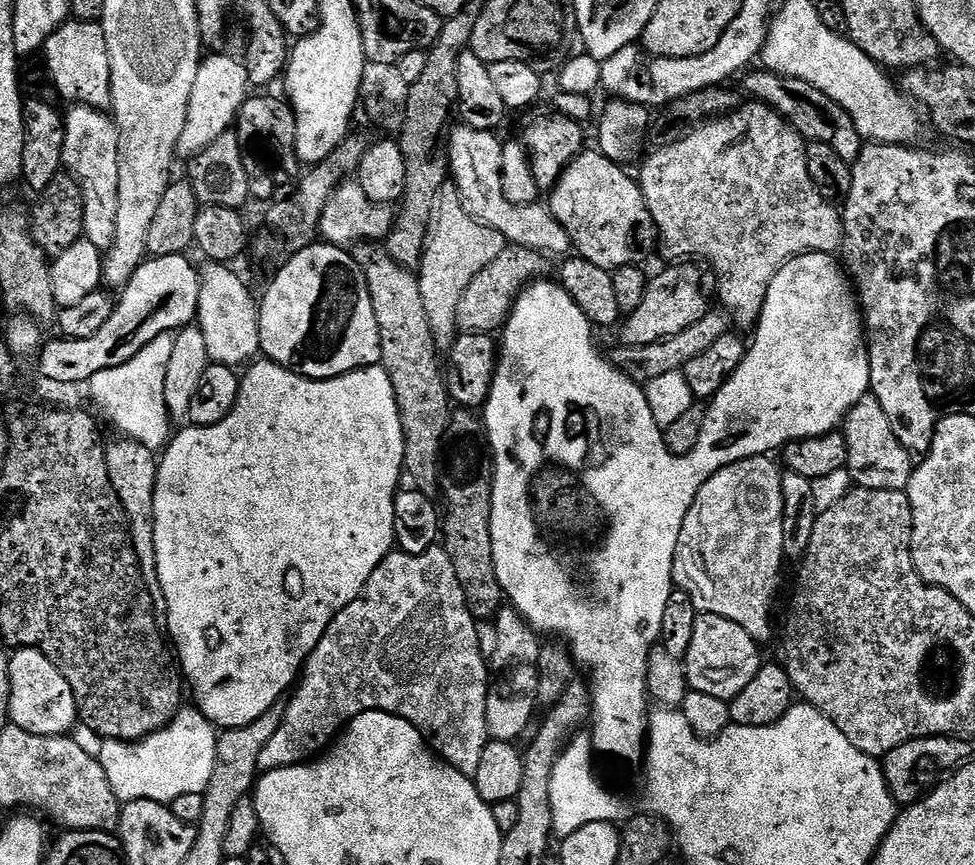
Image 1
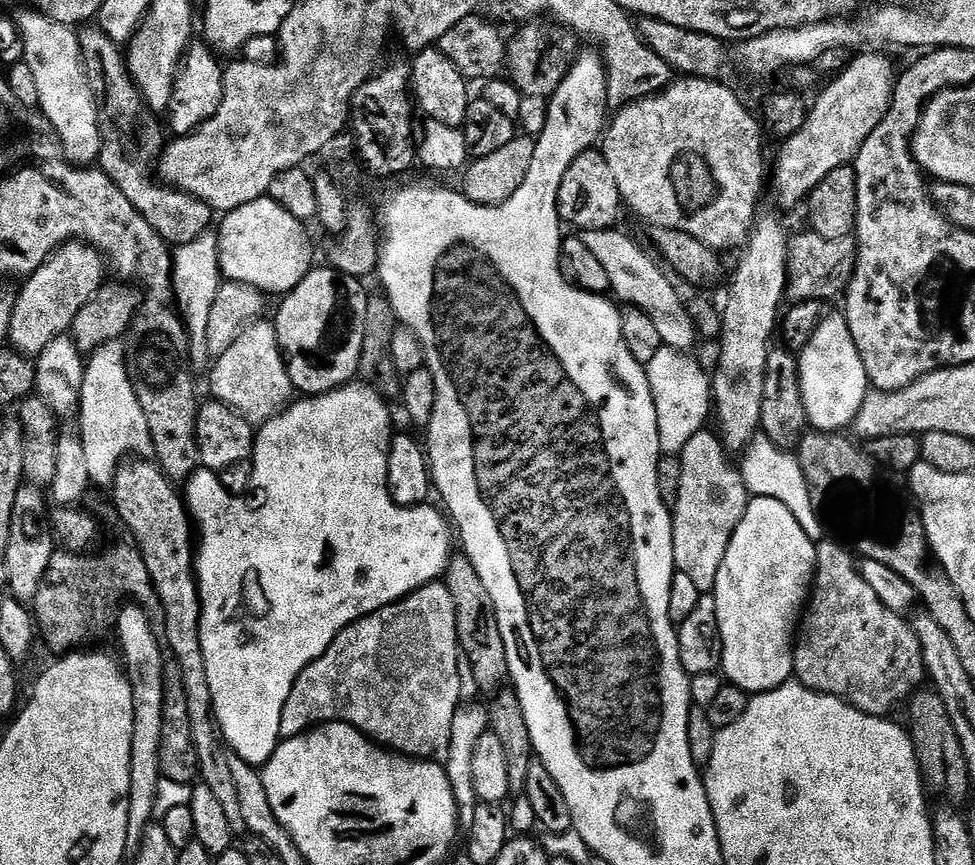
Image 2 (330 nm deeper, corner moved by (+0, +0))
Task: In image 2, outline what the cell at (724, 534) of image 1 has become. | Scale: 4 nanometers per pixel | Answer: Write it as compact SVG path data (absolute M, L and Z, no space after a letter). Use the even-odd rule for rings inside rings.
M705 430L694 434L694 438L686 442L678 455L682 466L682 486L672 512L674 562L677 572L686 574L698 586L701 594L708 594L715 589L718 566L722 566L722 558L726 558L726 546L730 546L730 538L734 538L734 530L738 530L738 522L742 522L746 514L750 495L741 469L735 463L732 465L733 457L715 431Z

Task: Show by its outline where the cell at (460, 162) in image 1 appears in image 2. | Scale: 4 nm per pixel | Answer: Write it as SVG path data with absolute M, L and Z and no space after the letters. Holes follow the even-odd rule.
M619 227L604 228L601 232L585 231L582 236L586 246L593 251L594 258L598 258L598 262L605 267L606 275L610 278L610 289L616 292L615 299L625 300L625 305L650 314L658 329L661 345L677 348L679 352L692 350L698 341L696 323L692 321L687 303L683 299L680 301L675 286L668 281L669 273L663 267L660 269L626 233L620 231Z

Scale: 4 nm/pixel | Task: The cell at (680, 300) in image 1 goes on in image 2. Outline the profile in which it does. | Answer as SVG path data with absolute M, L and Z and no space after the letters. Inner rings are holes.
M864 50L853 55L846 67L831 77L820 97L808 110L805 124L794 135L783 141L784 149L776 160L776 173L771 173L770 188L776 191L776 200L784 208L807 201L811 194L830 174L830 170L851 165L858 150L874 126L886 118L894 94L898 68L880 50Z

